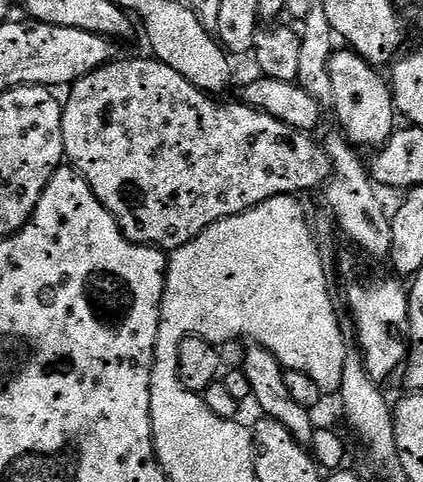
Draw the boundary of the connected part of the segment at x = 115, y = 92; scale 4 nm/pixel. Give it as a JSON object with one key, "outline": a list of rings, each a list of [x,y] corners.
{"outline":[[[147,57],[148,58],[124,58],[121,60],[121,62],[119,62],[119,60],[113,60],[107,62],[102,68],[98,68],[94,72],[90,72],[86,76],[76,79],[75,82],[71,83],[70,89],[67,91],[67,93],[69,92],[68,99],[63,99],[62,109],[60,112],[60,115],[62,116],[62,140],[64,141],[65,159],[67,159],[67,161],[70,163],[72,169],[78,171],[78,173],[81,174],[82,177],[84,177],[90,184],[90,188],[94,192],[96,199],[98,199],[99,202],[101,202],[101,204],[103,204],[104,207],[106,207],[107,210],[109,210],[109,212],[114,215],[117,224],[120,226],[120,229],[123,230],[124,235],[127,236],[129,240],[138,243],[139,246],[154,246],[165,252],[171,252],[173,250],[177,250],[178,248],[182,248],[186,244],[190,244],[190,240],[194,240],[197,238],[197,236],[199,236],[199,234],[206,232],[206,228],[210,228],[215,222],[222,221],[223,218],[238,216],[242,212],[246,212],[250,208],[254,208],[258,204],[262,204],[270,198],[276,198],[278,195],[291,194],[294,196],[299,194],[298,192],[304,192],[318,186],[320,188],[324,183],[327,183],[331,176],[332,165],[323,147],[318,142],[315,143],[311,139],[313,137],[309,133],[292,129],[289,125],[284,124],[282,120],[274,120],[274,116],[270,116],[266,112],[256,110],[253,106],[245,106],[243,101],[236,100],[236,102],[228,103],[220,102],[224,100],[217,100],[215,97],[213,97],[213,95],[204,93],[203,90],[200,90],[194,84],[190,84],[190,80],[186,80],[186,76],[182,76],[178,72],[174,72],[174,68],[170,68],[166,64],[157,62],[155,57]]]}

